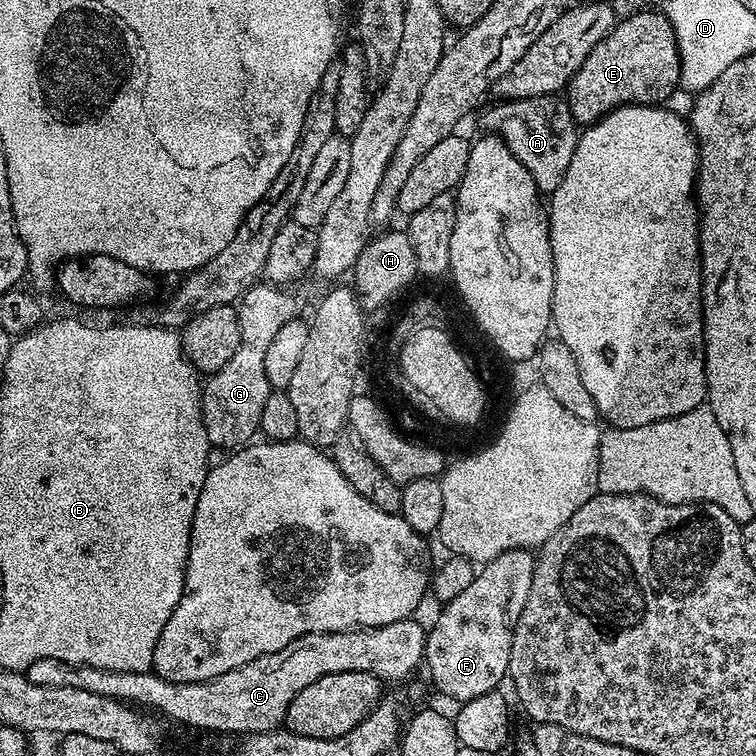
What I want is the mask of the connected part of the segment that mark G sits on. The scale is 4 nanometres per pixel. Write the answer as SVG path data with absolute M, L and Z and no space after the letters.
M258 282L246 294L241 296L235 305L238 314L238 326L240 327L240 341L238 350L234 350L234 358L222 366L222 370L211 373L203 381L200 394L200 406L204 413L204 429L208 435L208 443L213 449L228 448L224 450L235 450L243 448L245 444L253 439L252 435L260 432L260 423L262 422L262 409L266 407L266 398L270 398L273 388L266 378L266 353L269 350L270 342L274 342L278 330L286 326L286 322L297 319L300 308L300 300L294 293L288 292L287 287L279 284L269 284L267 282Z

